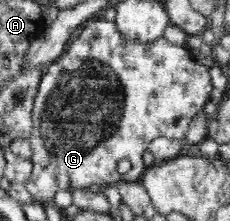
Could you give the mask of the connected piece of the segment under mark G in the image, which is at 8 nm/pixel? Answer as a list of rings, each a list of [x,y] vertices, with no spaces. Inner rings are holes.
[[[101,16],[80,25],[69,37],[60,57],[45,68],[37,89],[30,137],[33,169],[25,183],[34,201],[44,205],[53,203],[58,190],[71,191],[104,183],[114,186],[119,181],[136,182],[148,168],[144,165],[144,153],[154,138],[183,139],[192,119],[204,111],[214,91],[210,68],[196,63],[190,52],[188,47],[184,49],[184,46],[168,43],[163,35],[151,42],[130,41],[123,37],[114,22]],[[120,159],[128,159],[132,164],[127,173],[116,170]]]

